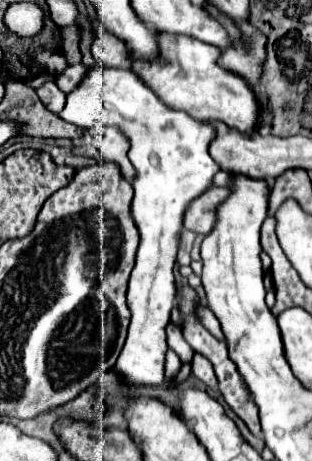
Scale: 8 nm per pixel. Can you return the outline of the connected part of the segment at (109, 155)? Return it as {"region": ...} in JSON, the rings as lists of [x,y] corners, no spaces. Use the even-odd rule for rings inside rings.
{"region":[[[101,128],[101,134],[97,138],[93,138],[95,148],[99,150],[101,158],[105,162],[115,162],[121,168],[121,174],[125,176],[125,180],[133,180],[135,176],[135,168],[127,158],[129,152],[129,142],[123,134],[119,134],[117,128]]]}

